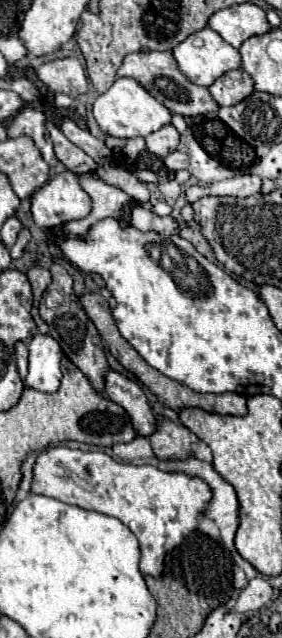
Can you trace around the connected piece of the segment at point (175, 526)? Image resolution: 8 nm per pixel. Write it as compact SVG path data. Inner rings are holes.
M51 446L37 456L31 492L119 518L137 536L141 550L139 568L149 576L161 576L163 556L197 528L197 516L203 514L211 498L211 490L199 478L167 474L153 466L123 464L105 452L71 450L67 446Z

